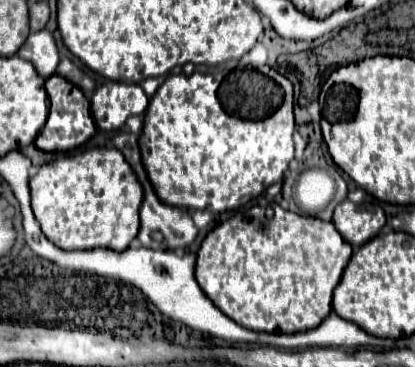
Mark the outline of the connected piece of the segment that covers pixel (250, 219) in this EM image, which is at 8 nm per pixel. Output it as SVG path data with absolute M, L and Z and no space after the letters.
M255 205L235 213L207 233L197 253L195 279L203 293L235 323L267 333L297 333L317 327L331 313L333 291L351 257L351 245L335 231L333 223L303 217L279 205Z

